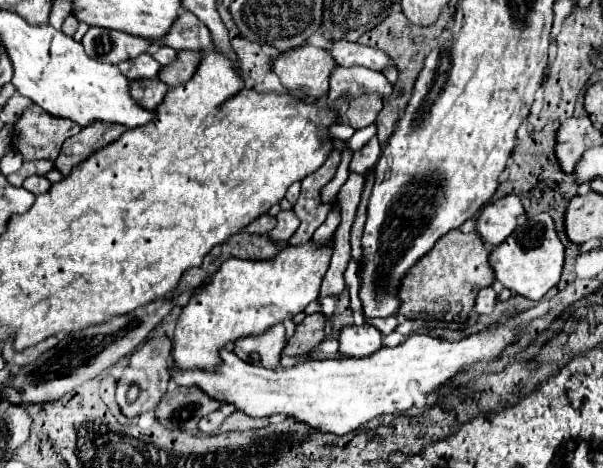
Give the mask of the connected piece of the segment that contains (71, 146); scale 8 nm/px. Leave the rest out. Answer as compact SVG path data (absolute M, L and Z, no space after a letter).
M94 123L94 127L82 129L74 137L66 139L66 143L62 145L60 155L54 161L56 169L60 169L64 177L68 177L74 167L78 167L102 147L114 143L122 133L122 127L102 127L102 123Z

